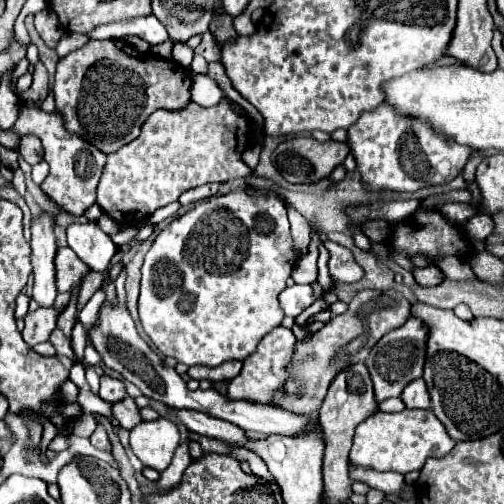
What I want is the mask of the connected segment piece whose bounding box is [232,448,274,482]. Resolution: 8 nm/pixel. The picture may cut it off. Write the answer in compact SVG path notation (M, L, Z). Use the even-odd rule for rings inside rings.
M242 448L242 450L232 450L232 454L236 454L238 458L246 460L246 462L250 464L252 472L254 472L256 476L260 476L264 482L274 482L274 476L270 474L268 466L264 464L264 460L262 460L258 454L254 454L252 450L246 450L246 448Z

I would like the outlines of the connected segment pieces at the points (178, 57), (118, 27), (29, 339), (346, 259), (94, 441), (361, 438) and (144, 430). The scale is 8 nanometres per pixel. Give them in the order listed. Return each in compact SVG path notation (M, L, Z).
M176 43L173 46L171 57L181 66L188 67L194 58L194 51L183 43Z
M140 16L126 22L112 22L92 30L92 38L124 38L124 36L138 36L148 44L160 44L168 40L168 32L156 16Z
M38 308L34 312L28 312L24 318L24 330L22 338L28 346L36 346L40 342L46 342L50 332L56 328L56 318L60 310L58 308Z
M326 240L324 246L330 250L328 268L330 268L334 282L338 282L338 280L340 282L356 282L364 276L364 270L356 264L356 260L348 248L342 248L330 240Z
M98 424L96 426L96 430L89 438L90 442L96 448L100 448L100 450L112 450L112 444L110 444L110 440L108 440L108 434L106 434L106 428L102 426L102 424Z
M376 410L370 414L362 424L356 428L354 444L350 450L350 460L358 466L372 468L378 472L412 472L420 470L426 462L426 458L432 456L444 456L454 448L454 440L446 434L446 428L432 410L402 410L398 414L388 414L382 410Z
M158 418L156 422L142 422L134 430L130 430L130 448L142 462L142 466L162 472L168 468L174 450L178 448L180 432L178 428L166 420Z

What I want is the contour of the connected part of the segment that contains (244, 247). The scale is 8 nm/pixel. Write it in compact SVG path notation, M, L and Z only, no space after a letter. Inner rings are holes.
M230 192L230 194L224 194L224 196L210 196L202 202L198 202L192 210L174 218L154 238L154 242L152 242L146 258L144 258L144 264L142 264L142 284L140 284L140 300L138 300L138 312L140 312L142 328L164 356L172 356L186 366L216 368L216 366L220 366L222 362L228 362L228 360L244 360L256 350L258 342L282 322L284 312L278 304L278 294L286 288L286 280L290 278L290 272L292 272L292 266L294 266L296 260L298 258L294 254L294 248L292 248L290 222L288 222L286 208L284 208L282 200L278 200L274 196L252 196L248 192Z

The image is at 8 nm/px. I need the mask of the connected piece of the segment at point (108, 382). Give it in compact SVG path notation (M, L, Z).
M102 374L102 378L100 378L100 392L98 394L100 394L102 400L112 404L112 402L118 402L118 400L126 398L126 388L124 388L124 384L120 380Z

